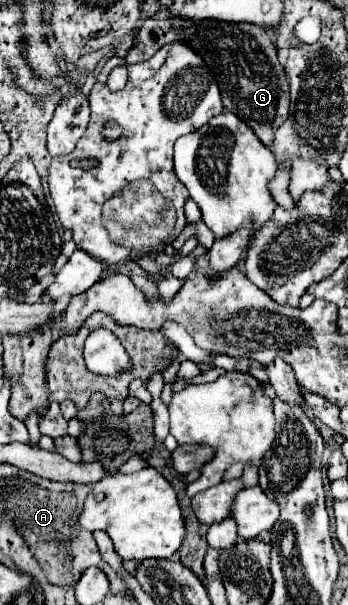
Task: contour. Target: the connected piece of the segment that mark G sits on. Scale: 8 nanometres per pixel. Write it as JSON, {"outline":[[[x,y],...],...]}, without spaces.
{"outline":[[[148,18],[142,22],[134,46],[128,50],[124,62],[136,64],[150,58],[160,46],[170,42],[186,42],[188,46],[196,48],[204,62],[216,76],[216,82],[222,92],[224,110],[238,114],[260,138],[264,146],[270,148],[274,142],[274,130],[288,118],[288,104],[290,104],[290,88],[288,78],[284,74],[282,64],[276,56],[276,46],[270,34],[254,24],[234,24],[234,22],[192,22],[184,18]]]}

